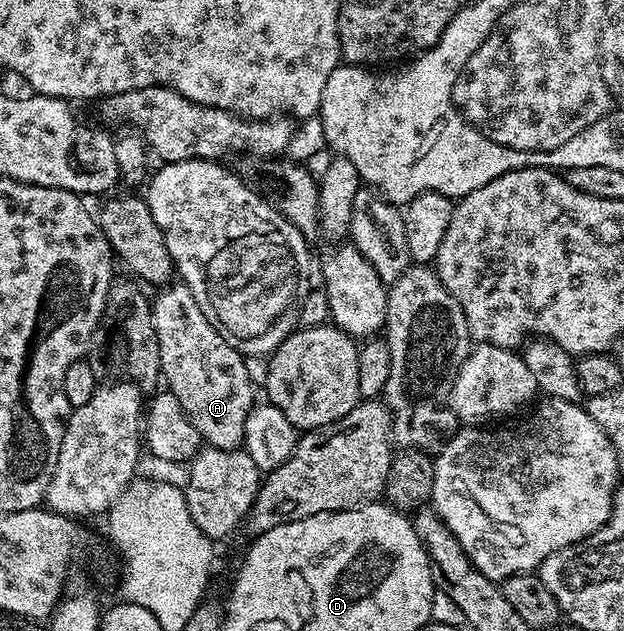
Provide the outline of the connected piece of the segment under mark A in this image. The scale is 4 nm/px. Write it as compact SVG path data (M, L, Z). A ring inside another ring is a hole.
M182 281L173 282L159 292L157 299L151 300L154 317L154 333L158 333L158 353L160 354L160 373L167 390L181 402L182 409L188 415L201 440L209 447L237 450L243 444L246 417L254 405L252 391L254 384L246 373L245 356L235 351L206 321L202 309L198 309L198 301L194 301L194 293Z

